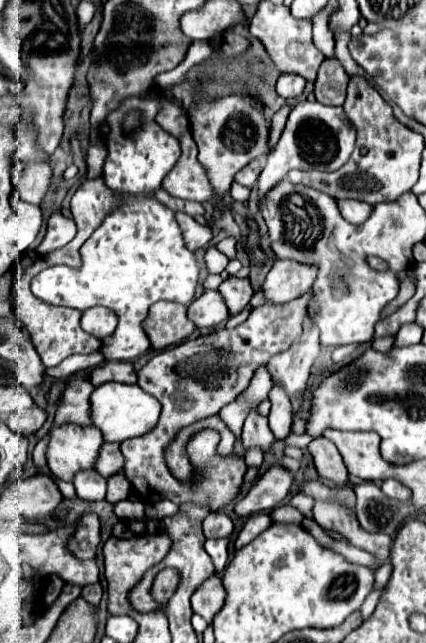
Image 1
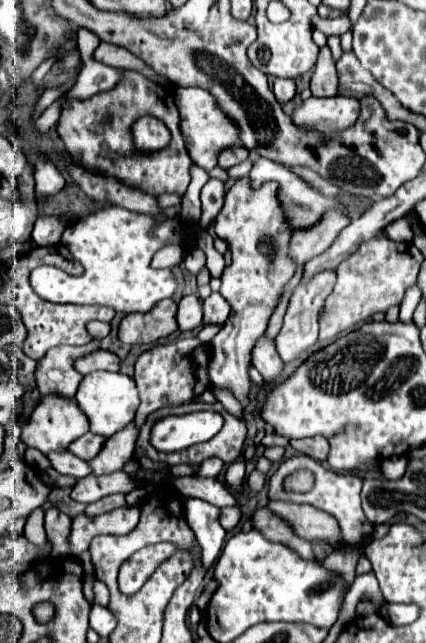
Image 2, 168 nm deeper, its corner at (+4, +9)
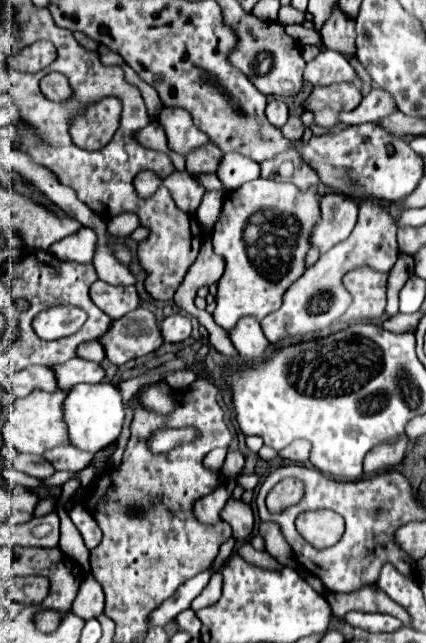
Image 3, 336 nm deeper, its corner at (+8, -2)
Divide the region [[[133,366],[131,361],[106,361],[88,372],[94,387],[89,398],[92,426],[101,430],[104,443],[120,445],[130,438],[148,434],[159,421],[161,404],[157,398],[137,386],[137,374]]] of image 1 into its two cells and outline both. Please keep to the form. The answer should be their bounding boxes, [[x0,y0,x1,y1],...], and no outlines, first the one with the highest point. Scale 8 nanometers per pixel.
[[89,361,137,387],[89,382,161,444]]

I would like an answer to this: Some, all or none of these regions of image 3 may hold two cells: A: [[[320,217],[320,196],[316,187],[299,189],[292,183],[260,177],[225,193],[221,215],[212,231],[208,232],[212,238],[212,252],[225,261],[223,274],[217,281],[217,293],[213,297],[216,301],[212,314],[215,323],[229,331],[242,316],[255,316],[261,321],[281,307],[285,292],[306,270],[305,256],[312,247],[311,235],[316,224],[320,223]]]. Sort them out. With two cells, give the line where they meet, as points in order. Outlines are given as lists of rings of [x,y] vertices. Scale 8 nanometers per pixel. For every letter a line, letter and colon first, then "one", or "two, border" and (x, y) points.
A: one

